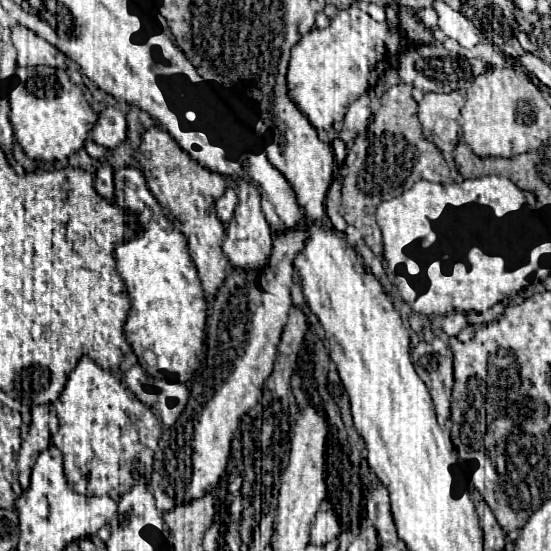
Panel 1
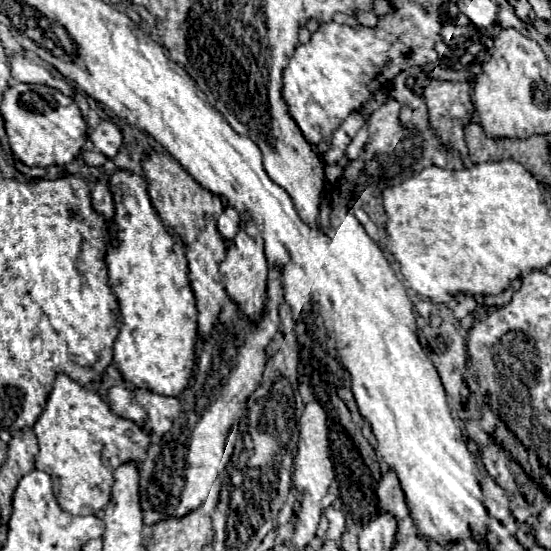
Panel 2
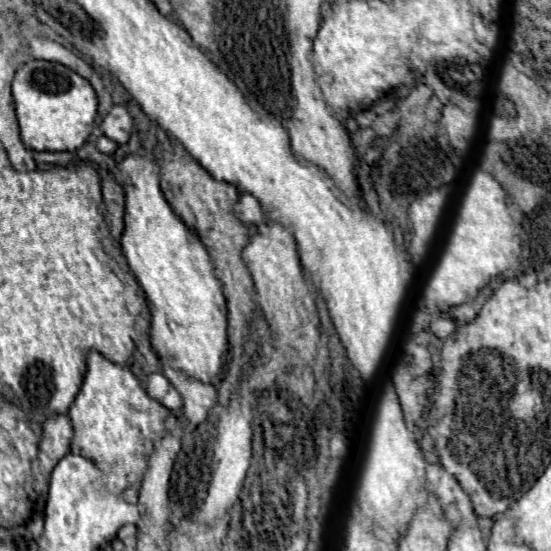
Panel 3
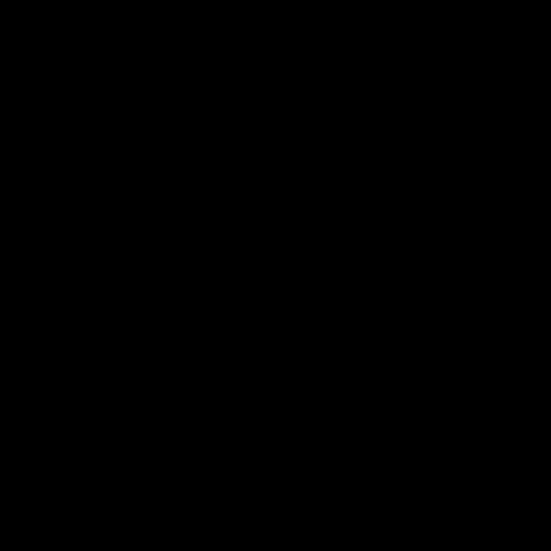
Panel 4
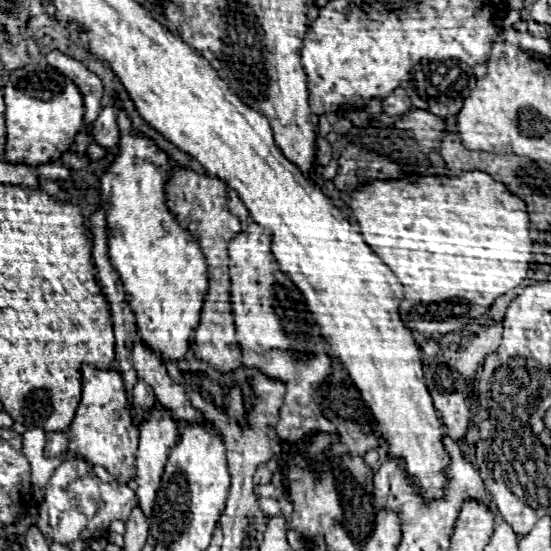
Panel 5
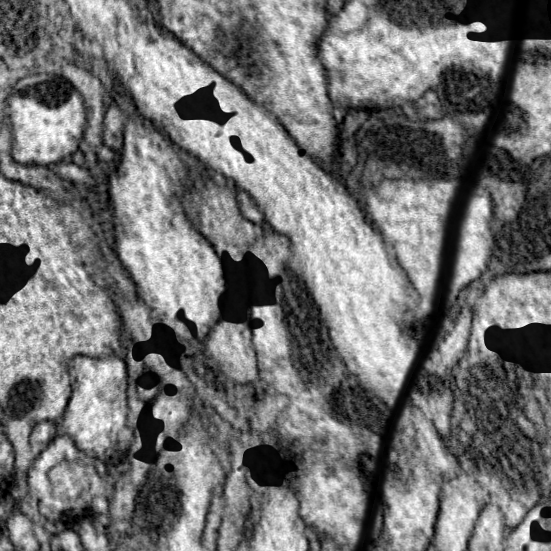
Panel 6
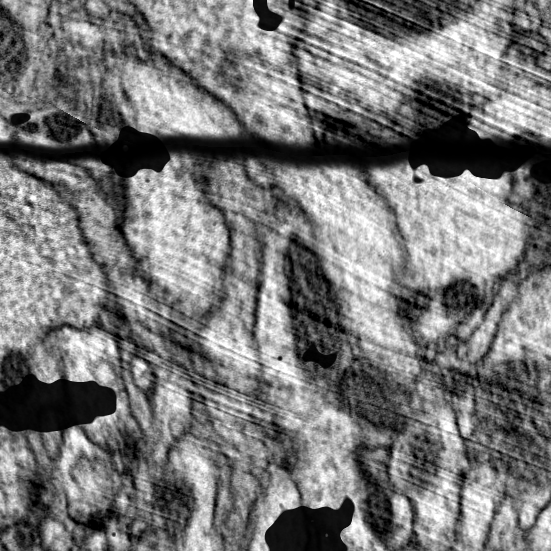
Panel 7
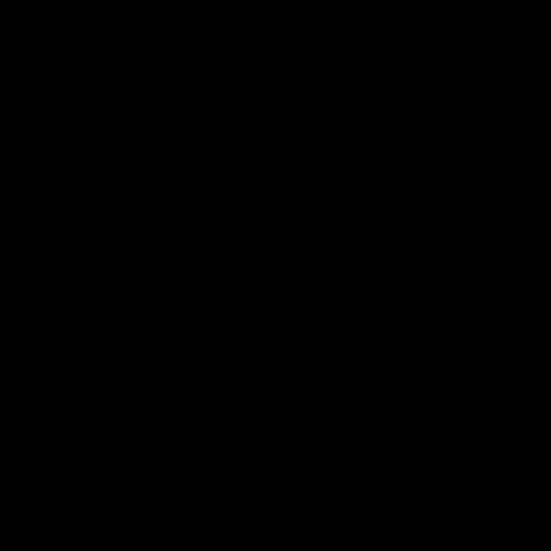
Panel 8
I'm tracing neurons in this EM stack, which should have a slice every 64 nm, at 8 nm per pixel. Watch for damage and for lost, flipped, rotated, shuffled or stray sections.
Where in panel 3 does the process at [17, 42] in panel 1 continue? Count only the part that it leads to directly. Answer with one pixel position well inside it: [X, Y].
[44, 49]

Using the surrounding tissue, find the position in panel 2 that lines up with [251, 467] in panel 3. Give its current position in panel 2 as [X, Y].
[239, 442]

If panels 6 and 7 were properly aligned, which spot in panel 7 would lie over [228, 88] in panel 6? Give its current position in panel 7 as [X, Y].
[218, 108]

